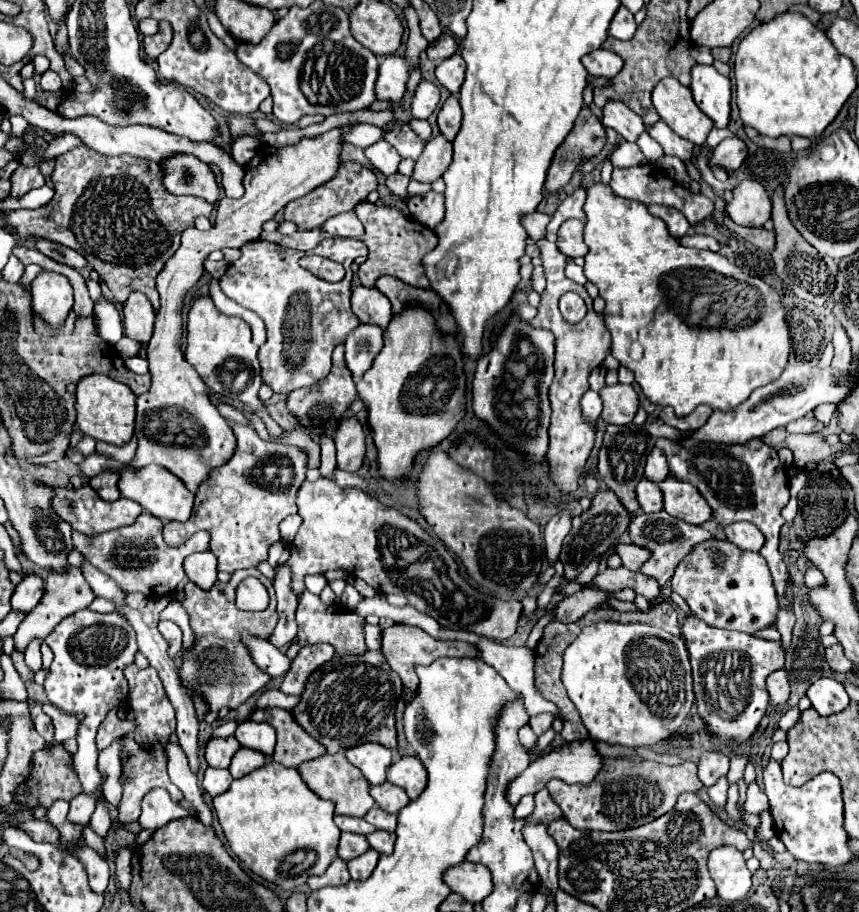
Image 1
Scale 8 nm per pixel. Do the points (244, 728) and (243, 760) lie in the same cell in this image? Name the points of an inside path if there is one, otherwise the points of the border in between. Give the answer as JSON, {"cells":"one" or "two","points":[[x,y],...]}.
{"cells":"two","points":[[241,746],[247,747],[249,748],[249,750],[260,751],[260,753],[264,754],[268,759]]}

